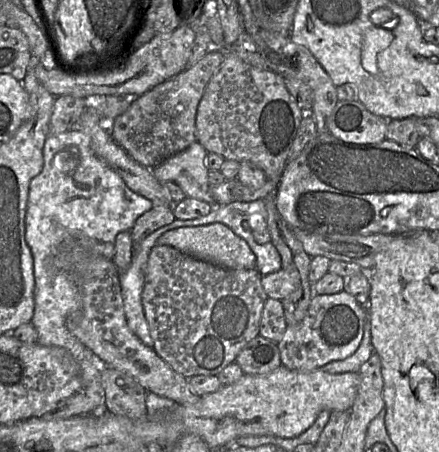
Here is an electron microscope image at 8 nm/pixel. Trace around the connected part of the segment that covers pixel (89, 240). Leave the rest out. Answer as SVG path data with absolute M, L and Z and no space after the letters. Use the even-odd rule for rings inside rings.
M80 130L48 136L43 146L43 160L42 171L30 181L25 218L25 240L31 250L35 280L35 306L30 322L37 331L38 344L62 347L71 353L81 369L82 392L93 401L95 413L106 413L105 392L101 382L101 370L105 364L75 338L66 325L69 316L81 304L78 288L66 271L66 256L75 246L80 245L111 260L117 235L122 231L130 231L142 213L153 207L153 203L132 191L116 171L97 157L91 148L90 137Z

